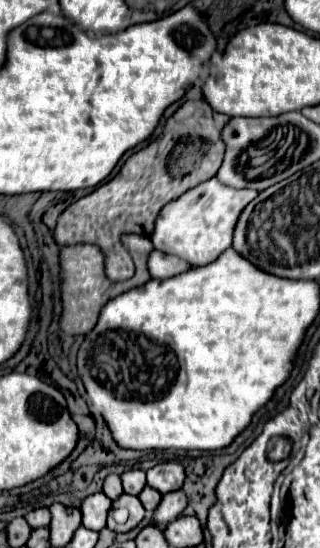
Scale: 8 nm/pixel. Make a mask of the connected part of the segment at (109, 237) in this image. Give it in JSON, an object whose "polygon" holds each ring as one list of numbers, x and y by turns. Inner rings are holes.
{"polygon":[[186,101,178,107,178,111,164,123,164,131,160,137,150,141,144,149,132,153,114,179,96,187,86,197,74,201,56,221,54,241,58,245,76,245,76,243,92,243,98,245,104,253,104,271,108,279,122,281,134,275,134,263,128,251,120,243,120,233,152,233,154,219,164,203,172,201,186,189,198,185,204,179,216,175,222,155,224,143,220,139,220,131,228,121,228,115,216,113,208,107,206,101],[180,141,180,153,174,155,174,149]]}

